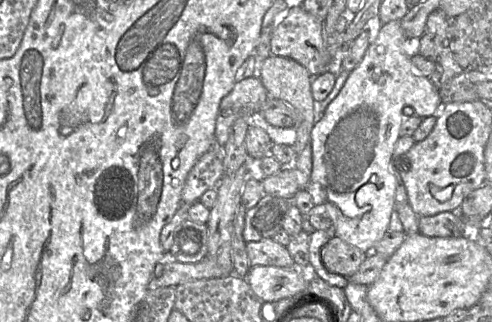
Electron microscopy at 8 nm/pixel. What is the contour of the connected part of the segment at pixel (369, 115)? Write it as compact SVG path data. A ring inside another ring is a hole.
M400 21L382 25L362 61L312 128L310 180L325 191L336 236L365 253L371 253L389 230L395 209L396 178L391 161L401 124L409 117L436 116L442 103L439 90L418 74L411 62L419 47L420 38L407 38Z

